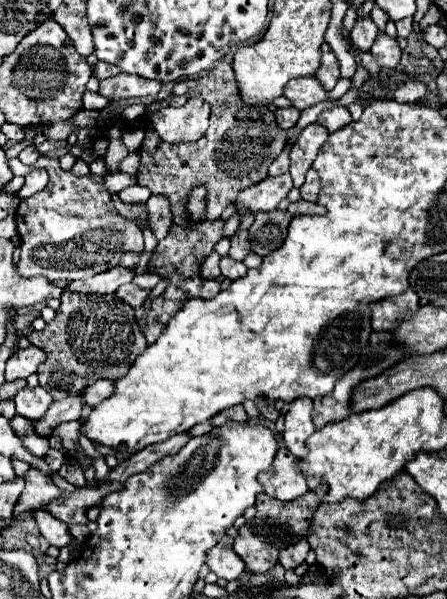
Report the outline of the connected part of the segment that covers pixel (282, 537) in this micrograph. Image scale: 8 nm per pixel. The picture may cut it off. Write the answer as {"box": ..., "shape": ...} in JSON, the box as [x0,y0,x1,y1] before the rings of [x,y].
{"box":[234,490,322,572],"shape":[[[310,490],[308,494],[290,500],[290,502],[280,502],[276,498],[270,498],[268,494],[258,494],[256,498],[256,516],[252,522],[246,522],[240,530],[238,536],[234,538],[234,552],[244,560],[246,568],[252,572],[268,572],[274,568],[278,562],[278,554],[296,544],[300,538],[304,538],[312,526],[314,512],[322,504],[322,494],[318,490]]]}

